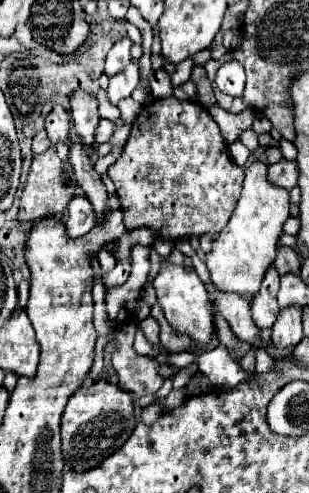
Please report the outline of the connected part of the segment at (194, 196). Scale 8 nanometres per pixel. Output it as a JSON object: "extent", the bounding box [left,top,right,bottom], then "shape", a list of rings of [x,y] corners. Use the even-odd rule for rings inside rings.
{"extent":[107,97,245,241],"shape":[[[177,97],[155,99],[153,103],[143,105],[139,117],[131,127],[123,155],[109,167],[107,173],[115,183],[125,227],[149,227],[161,239],[169,241],[207,233],[213,233],[213,237],[217,237],[217,233],[233,215],[245,175],[243,167],[237,167],[229,159],[227,145],[211,115],[201,105],[193,101],[179,101]]]}

